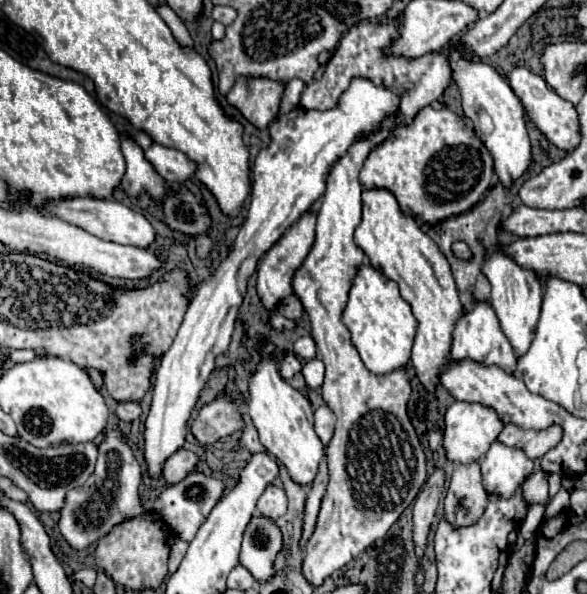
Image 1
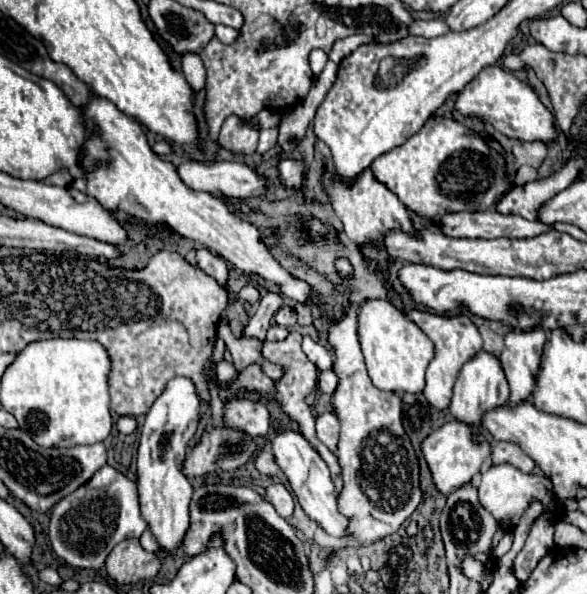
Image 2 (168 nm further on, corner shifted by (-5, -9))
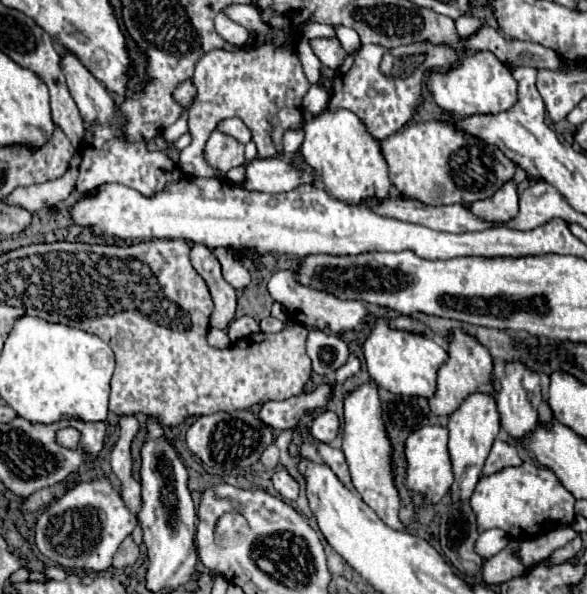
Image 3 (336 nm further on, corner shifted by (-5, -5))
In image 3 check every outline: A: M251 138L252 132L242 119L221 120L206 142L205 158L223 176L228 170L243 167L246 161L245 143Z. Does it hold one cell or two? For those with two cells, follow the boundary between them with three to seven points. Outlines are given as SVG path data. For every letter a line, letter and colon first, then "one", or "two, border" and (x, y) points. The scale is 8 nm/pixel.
A: two, border (216, 129), (220, 129), (244, 143)

